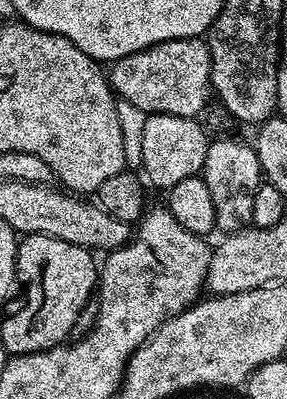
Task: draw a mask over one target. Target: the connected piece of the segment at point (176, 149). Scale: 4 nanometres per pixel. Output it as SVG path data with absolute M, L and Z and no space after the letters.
M146 114L145 124L143 125L143 161L140 170L150 184L153 182L157 187L168 189L179 185L179 181L187 181L187 177L201 174L203 161L207 161L207 149L211 139L210 136L205 136L205 131L199 124L200 122L197 119L188 119L178 115Z

